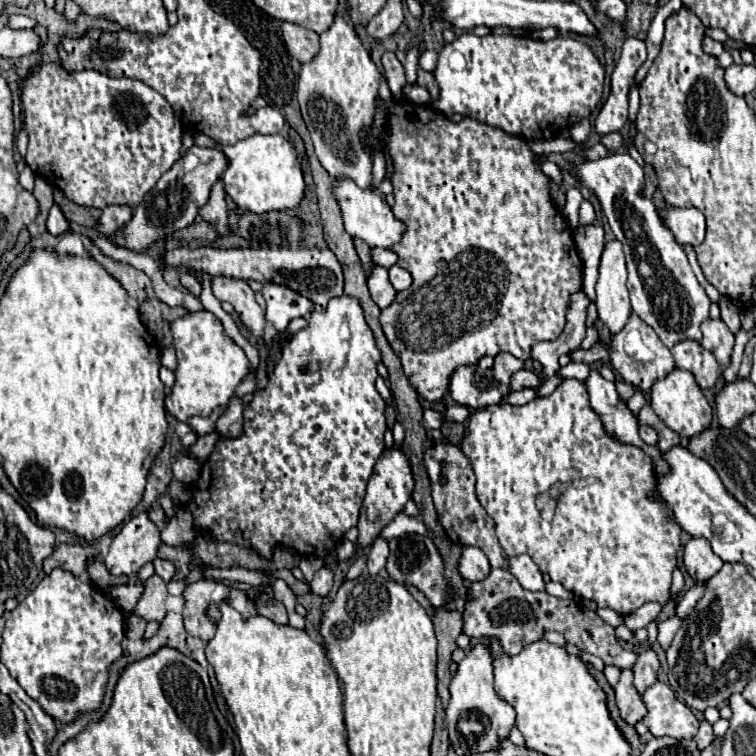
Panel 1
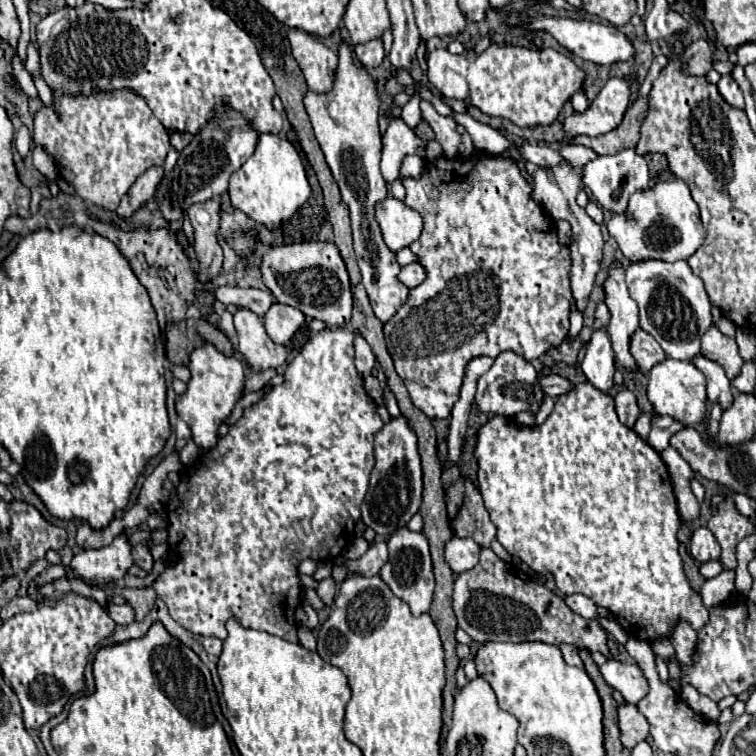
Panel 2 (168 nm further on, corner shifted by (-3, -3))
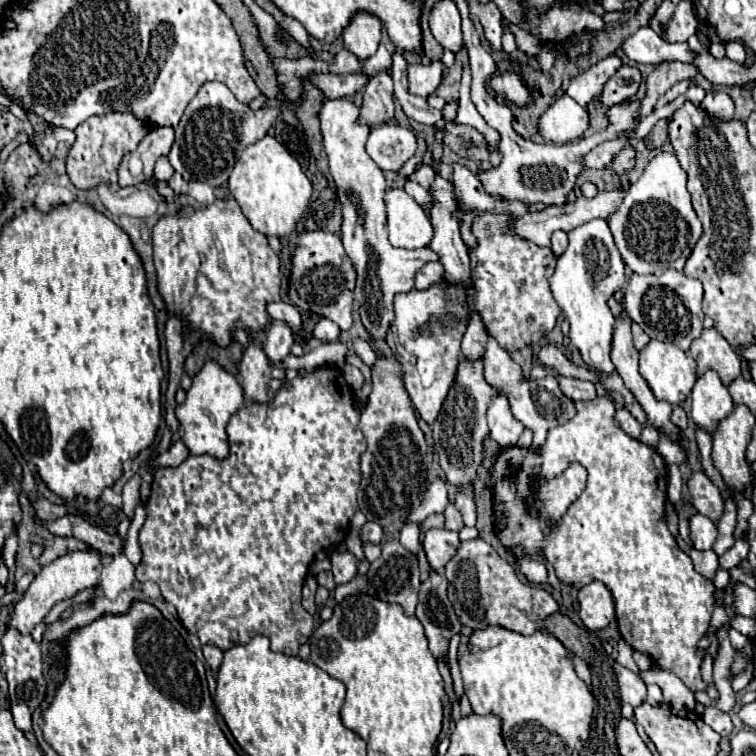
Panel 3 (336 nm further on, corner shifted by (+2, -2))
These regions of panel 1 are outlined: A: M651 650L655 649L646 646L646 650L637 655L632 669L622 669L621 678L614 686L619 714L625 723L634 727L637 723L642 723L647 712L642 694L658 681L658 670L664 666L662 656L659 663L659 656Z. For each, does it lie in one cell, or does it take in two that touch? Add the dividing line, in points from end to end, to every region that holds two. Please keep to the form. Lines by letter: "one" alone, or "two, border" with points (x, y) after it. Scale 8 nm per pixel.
A: two, border (632, 669), (632, 685), (641, 695)

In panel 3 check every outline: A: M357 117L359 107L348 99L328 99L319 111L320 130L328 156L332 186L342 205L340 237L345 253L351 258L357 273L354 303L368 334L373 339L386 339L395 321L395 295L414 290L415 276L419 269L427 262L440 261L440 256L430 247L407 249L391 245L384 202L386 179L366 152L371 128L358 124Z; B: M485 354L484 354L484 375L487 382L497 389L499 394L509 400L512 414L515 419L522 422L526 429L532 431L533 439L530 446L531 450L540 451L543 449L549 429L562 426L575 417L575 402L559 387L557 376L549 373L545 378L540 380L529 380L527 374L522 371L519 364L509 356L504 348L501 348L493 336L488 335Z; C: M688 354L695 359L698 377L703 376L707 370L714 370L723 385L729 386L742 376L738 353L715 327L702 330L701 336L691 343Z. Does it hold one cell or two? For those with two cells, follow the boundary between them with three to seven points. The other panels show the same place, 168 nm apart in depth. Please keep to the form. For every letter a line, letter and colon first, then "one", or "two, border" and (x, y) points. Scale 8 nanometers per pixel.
A: one
B: one
C: one

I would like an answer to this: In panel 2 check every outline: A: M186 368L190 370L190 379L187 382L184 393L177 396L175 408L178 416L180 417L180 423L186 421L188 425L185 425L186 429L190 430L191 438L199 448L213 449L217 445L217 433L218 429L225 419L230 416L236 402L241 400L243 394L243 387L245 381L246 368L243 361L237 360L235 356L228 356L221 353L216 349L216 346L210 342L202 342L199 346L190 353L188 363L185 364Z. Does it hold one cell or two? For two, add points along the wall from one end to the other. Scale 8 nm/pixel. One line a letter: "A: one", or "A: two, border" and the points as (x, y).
A: one

